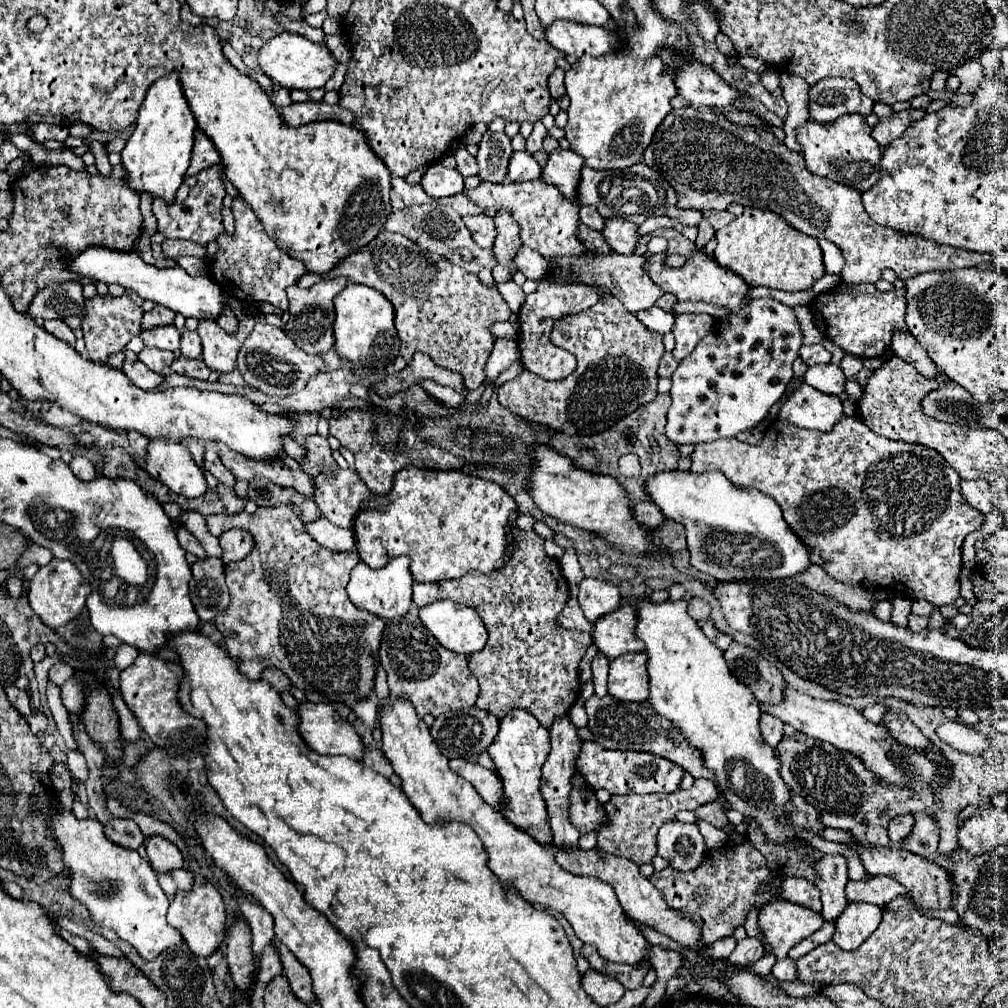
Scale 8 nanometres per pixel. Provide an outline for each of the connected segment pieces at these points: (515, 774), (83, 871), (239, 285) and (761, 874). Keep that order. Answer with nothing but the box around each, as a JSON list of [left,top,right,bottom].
[[486,708,552,844],[50,802,182,960],[210,196,304,310],[650,838,782,944]]

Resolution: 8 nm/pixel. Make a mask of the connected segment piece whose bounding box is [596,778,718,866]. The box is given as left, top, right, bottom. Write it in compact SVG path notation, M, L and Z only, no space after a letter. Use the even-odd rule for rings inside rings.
M698 778L692 788L676 790L672 794L646 794L646 796L612 796L608 804L604 804L608 814L608 826L598 830L598 852L600 854L616 854L632 860L634 864L652 862L656 856L656 834L658 828L666 822L676 820L678 810L696 810L708 802L718 800L716 784L712 780Z

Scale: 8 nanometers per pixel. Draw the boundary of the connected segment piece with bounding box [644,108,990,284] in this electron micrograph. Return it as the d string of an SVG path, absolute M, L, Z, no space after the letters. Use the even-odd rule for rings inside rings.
M706 108L672 110L646 148L644 162L672 184L678 194L678 208L698 208L706 212L726 210L728 204L738 202L742 206L772 210L792 228L818 240L830 240L844 252L846 266L842 280L846 284L874 284L884 268L892 268L898 278L906 280L928 270L972 268L990 260L990 254L958 250L878 226L868 218L858 190L808 172L802 154L788 150L772 132L736 126Z

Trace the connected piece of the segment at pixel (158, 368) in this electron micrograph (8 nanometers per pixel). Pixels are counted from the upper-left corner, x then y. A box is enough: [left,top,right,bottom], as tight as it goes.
[138,348,174,372]

